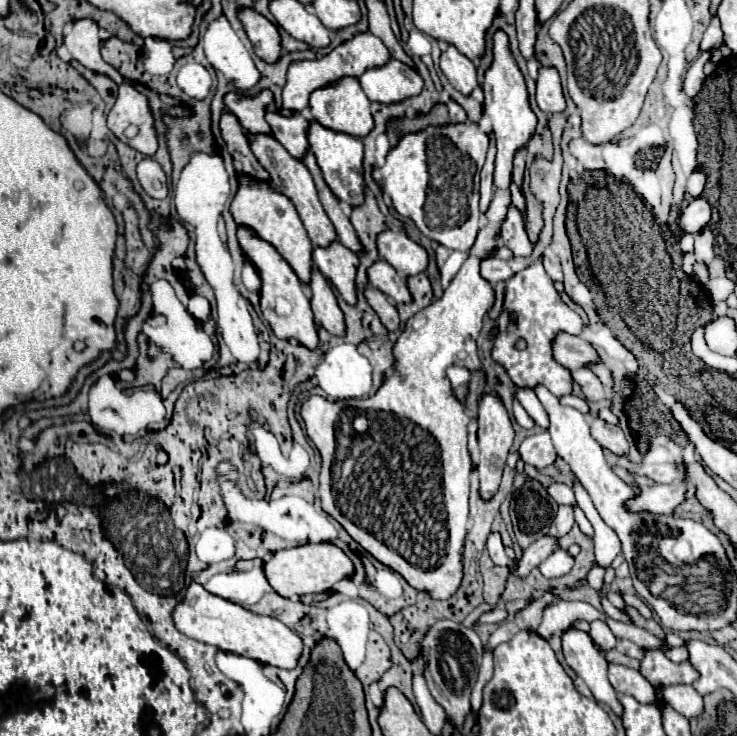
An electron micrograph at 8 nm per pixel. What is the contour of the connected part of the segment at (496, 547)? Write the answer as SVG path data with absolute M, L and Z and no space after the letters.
M492 533L492 535L488 537L488 553L490 553L490 559L492 559L496 565L500 565L500 567L512 567L512 561L506 557L498 533Z

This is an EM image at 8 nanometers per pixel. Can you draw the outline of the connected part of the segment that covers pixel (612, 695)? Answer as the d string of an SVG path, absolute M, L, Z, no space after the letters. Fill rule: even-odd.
M570 629L562 635L562 649L566 663L574 669L574 673L584 679L588 689L592 691L598 703L610 705L620 715L620 703L616 699L616 691L608 681L608 661L600 657L592 639L584 631Z

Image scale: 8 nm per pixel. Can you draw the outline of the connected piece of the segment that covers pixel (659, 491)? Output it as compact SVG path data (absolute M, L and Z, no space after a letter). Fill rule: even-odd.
M686 483L644 487L636 499L626 503L626 507L630 511L648 511L652 515L672 515L672 511L686 501L686 489Z

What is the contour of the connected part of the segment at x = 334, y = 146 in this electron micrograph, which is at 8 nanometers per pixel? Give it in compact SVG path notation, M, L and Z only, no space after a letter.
M312 123L308 129L308 141L310 141L310 149L316 155L316 161L324 173L324 179L328 183L328 187L332 189L332 193L352 205L358 207L364 203L364 177L362 177L362 159L364 159L364 145L360 139L346 135L346 133L336 133L336 131L328 131L326 127L320 127L318 123Z

